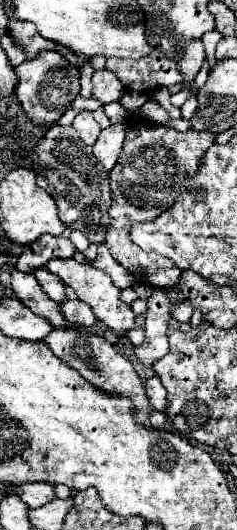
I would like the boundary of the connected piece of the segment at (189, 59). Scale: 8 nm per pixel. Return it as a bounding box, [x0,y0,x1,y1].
[179,41,205,83]

